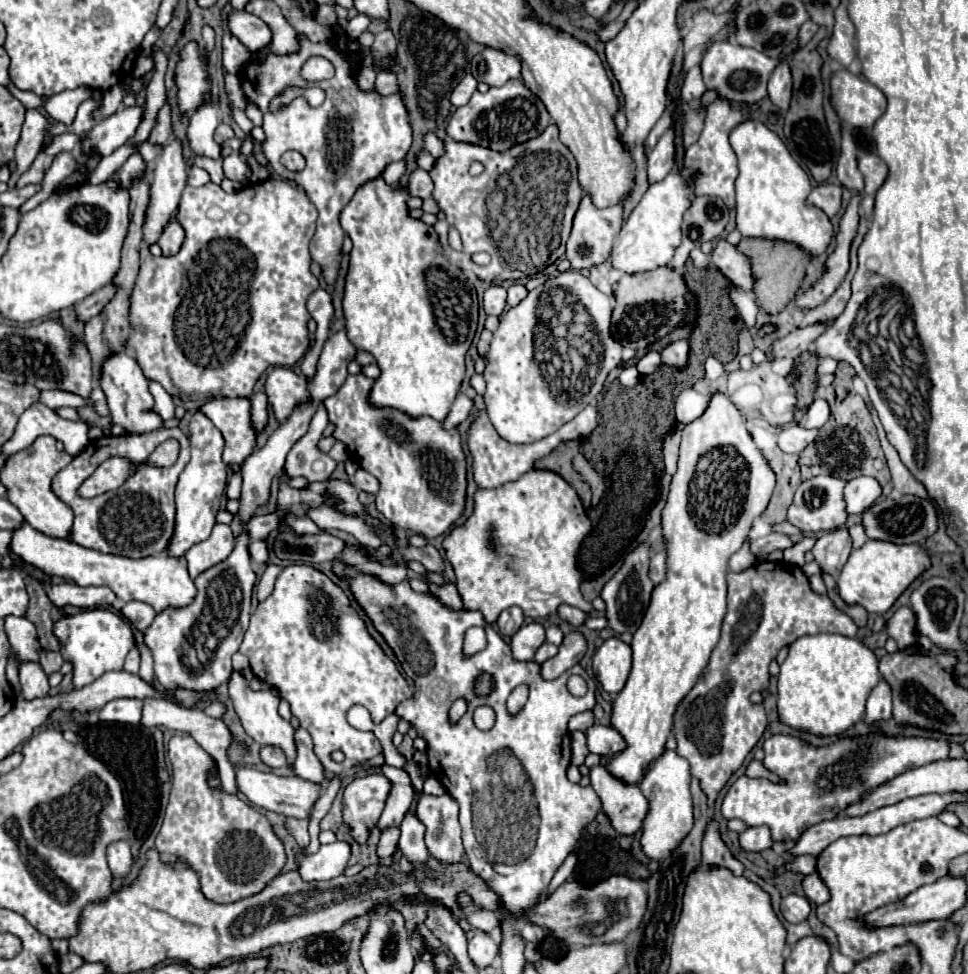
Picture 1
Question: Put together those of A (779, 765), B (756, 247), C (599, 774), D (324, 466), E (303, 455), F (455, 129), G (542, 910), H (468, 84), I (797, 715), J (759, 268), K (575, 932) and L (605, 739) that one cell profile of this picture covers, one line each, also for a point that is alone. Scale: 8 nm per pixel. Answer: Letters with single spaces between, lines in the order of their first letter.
A
B J
C
D E
F
G K
H
I
L

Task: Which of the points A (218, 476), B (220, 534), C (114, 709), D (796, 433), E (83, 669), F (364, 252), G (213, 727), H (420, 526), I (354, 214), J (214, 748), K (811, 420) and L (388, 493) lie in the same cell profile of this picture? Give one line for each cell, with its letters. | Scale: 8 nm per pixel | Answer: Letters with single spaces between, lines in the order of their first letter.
A
B
C
D
E
F I
G J
H L
K

